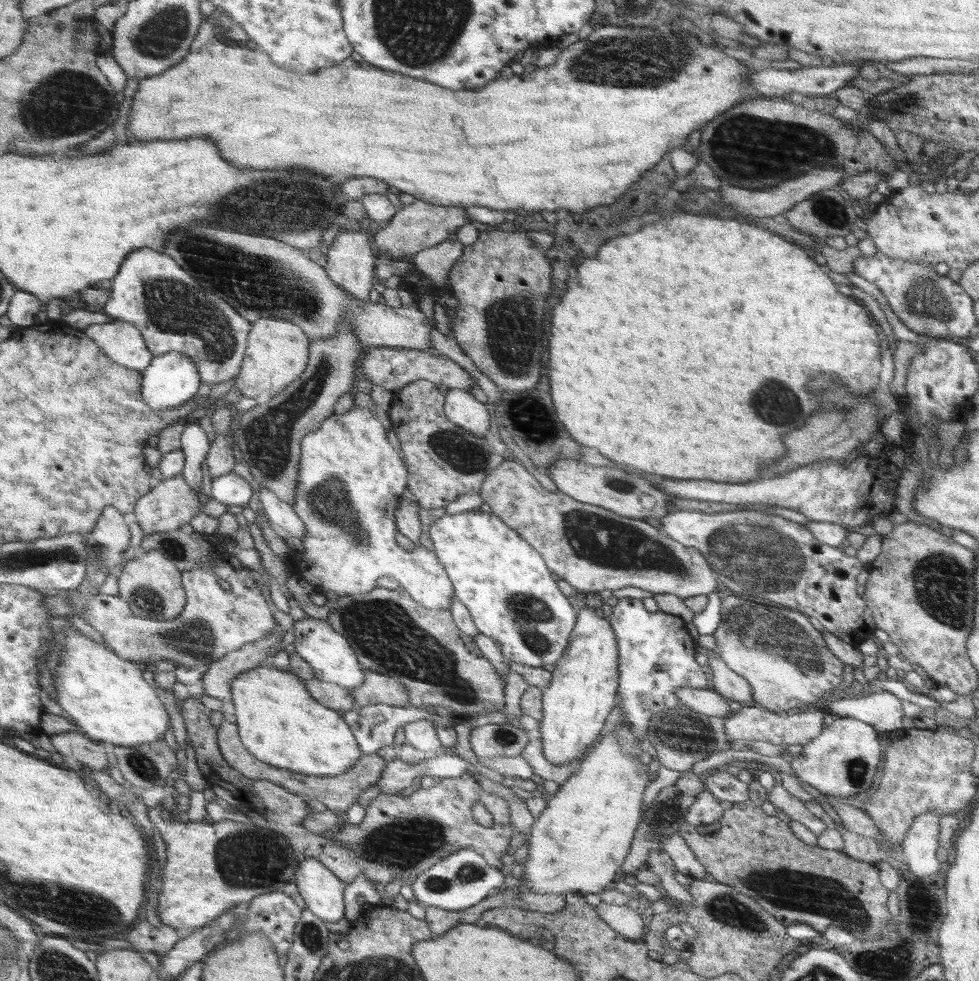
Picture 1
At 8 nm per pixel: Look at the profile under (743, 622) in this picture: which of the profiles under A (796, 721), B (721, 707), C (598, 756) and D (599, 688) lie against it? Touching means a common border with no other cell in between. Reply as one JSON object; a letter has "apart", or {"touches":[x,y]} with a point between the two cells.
{"A":{"touches":[776,711]},"B":"apart","C":"apart","D":"apart"}

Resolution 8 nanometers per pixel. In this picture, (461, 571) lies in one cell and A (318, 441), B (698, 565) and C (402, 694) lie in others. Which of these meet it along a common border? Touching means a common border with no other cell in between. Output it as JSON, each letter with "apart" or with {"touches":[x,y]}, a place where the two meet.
{"A":{"touches":[444,570]},"B":{"touches":[516,531]},"C":"apart"}

